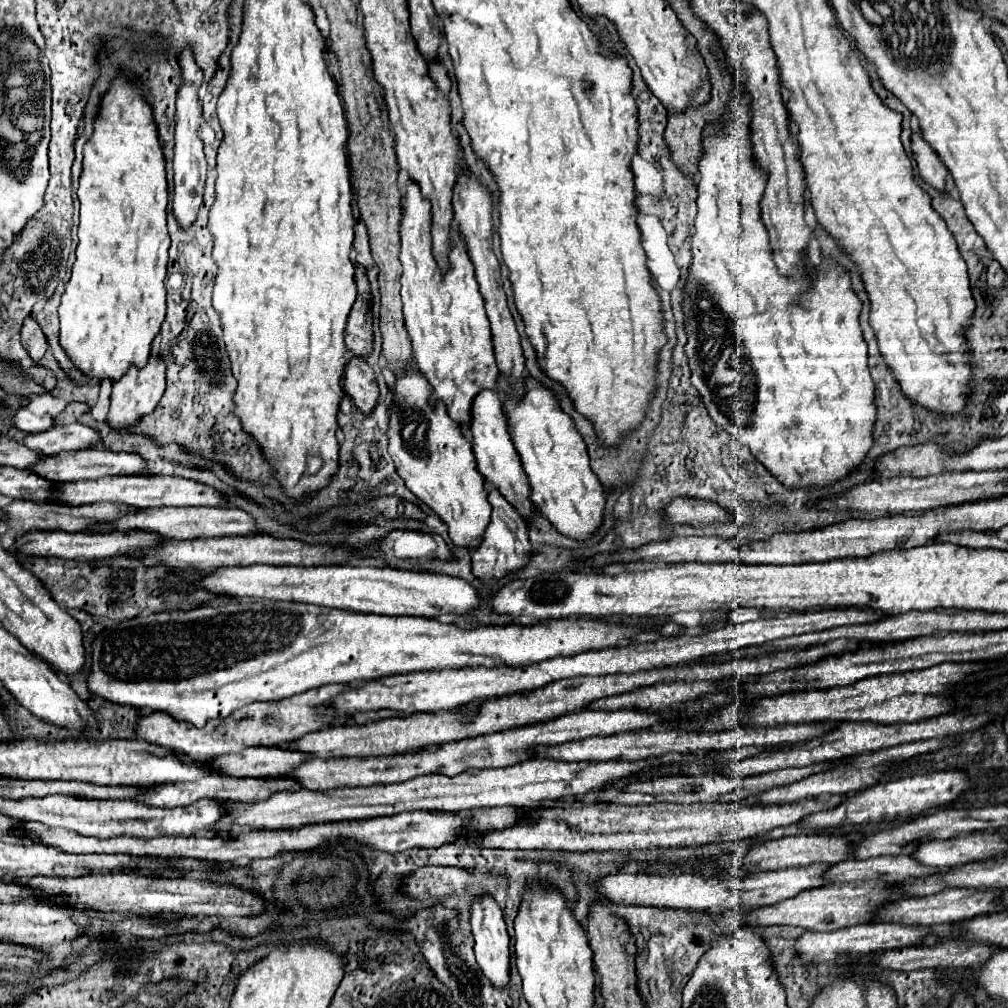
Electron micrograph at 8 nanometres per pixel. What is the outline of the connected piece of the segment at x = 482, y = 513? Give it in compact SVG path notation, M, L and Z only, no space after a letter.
M413 368L405 372L403 378L399 378L393 386L393 404L389 406L389 454L395 462L397 474L405 480L405 486L423 502L427 504L449 528L449 538L453 540L455 546L463 546L469 550L479 548L483 542L483 532L489 524L491 516L491 504L487 502L487 492L485 492L485 480L477 472L477 462L471 450L469 440L463 436L463 428L449 418L445 404L435 404L433 408L429 406L429 394L431 386L429 382Z

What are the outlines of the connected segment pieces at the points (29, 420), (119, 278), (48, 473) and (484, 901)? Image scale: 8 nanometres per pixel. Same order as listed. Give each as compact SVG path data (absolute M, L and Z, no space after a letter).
M23 406L23 408L19 408L19 410L15 412L15 416L11 416L11 424L13 424L17 430L21 430L21 432L33 434L33 432L43 432L43 430L51 428L53 416L49 416L49 414L45 414L45 416L35 416L35 414L31 414L31 412Z
M117 78L113 80L113 86L109 94L101 102L101 114L95 122L95 132L87 140L85 150L83 150L83 174L81 174L81 184L77 190L79 202L81 202L81 214L79 214L79 246L77 246L77 260L71 270L71 280L67 282L61 306L59 306L59 344L65 350L67 358L73 362L77 370L87 374L89 378L95 378L97 382L103 380L119 380L131 366L143 368L149 360L149 350L151 342L155 340L157 332L161 330L161 322L165 318L165 274L167 274L167 250L169 250L169 234L167 234L167 178L165 178L165 158L161 150L161 142L157 136L157 126L153 122L153 110L151 106L143 100L143 92L139 90L141 86L137 82Z
M87 448L77 452L59 452L45 460L35 462L29 470L39 474L41 478L49 482L75 482L75 480L91 480L91 478L103 478L103 476L131 476L141 474L145 468L145 460L137 454L125 454L125 452L109 452L103 448Z
M483 894L483 896L473 898L469 924L471 924L471 934L475 938L477 964L481 966L483 974L493 982L493 986L503 988L509 982L509 934L505 930L503 912L501 912L501 908L493 896Z

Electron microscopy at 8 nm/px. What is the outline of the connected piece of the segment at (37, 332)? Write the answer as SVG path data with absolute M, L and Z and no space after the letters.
M27 316L27 322L21 328L21 344L33 362L39 362L47 350L47 340L33 316Z

